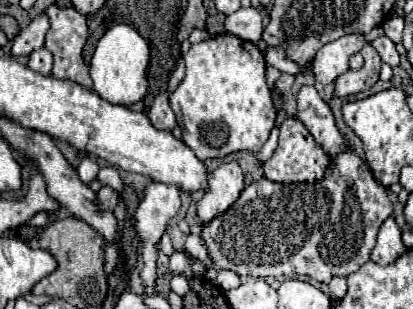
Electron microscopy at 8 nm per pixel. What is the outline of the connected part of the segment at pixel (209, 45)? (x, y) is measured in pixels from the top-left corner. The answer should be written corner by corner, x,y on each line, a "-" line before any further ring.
218,34
200,44
194,44
184,54
184,62
186,62
186,76
170,96
170,106
182,128
182,140
202,160
224,158
226,154
238,150
258,152
262,144
268,140
268,134
276,118
276,112
272,112
270,88
266,86
266,78
264,78
264,68
266,68
264,54
258,50
258,46
240,40
238,36
232,34

